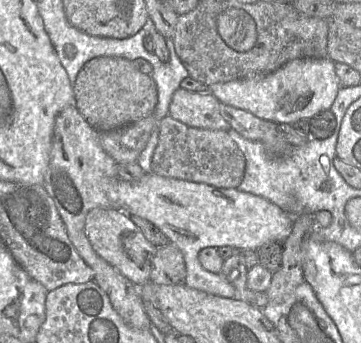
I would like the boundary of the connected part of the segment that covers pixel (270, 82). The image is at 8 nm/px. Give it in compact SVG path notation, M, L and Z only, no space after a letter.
M327 57L292 60L268 74L212 84L208 92L221 103L246 110L259 118L293 124L329 110L340 87L334 62Z

